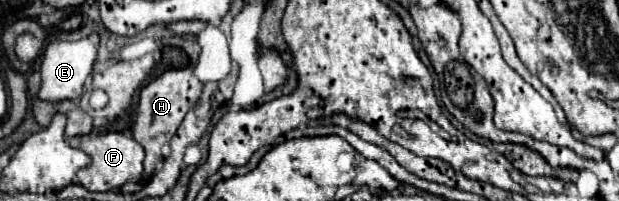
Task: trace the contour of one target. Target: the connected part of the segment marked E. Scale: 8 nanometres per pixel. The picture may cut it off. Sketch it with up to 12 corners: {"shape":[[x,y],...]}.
{"shape":[[99,35],[51,41],[41,57],[43,101],[79,99]]}

